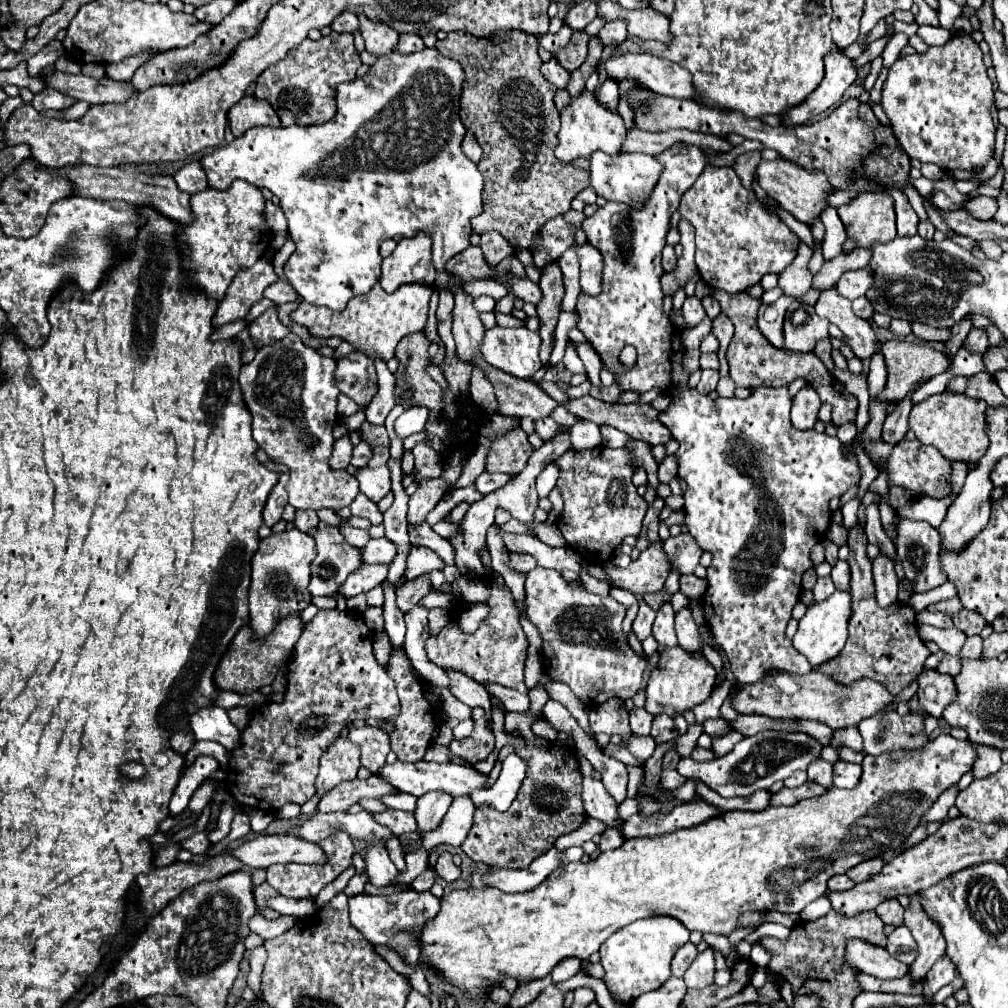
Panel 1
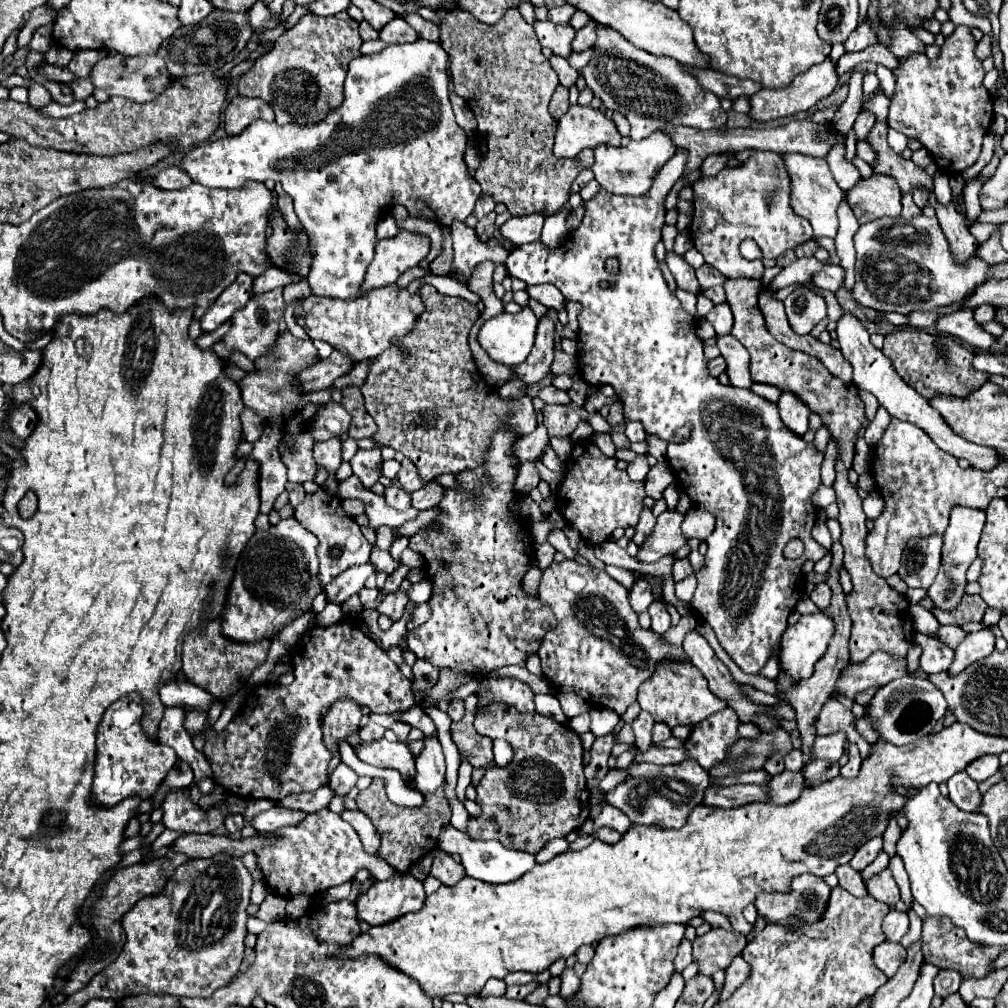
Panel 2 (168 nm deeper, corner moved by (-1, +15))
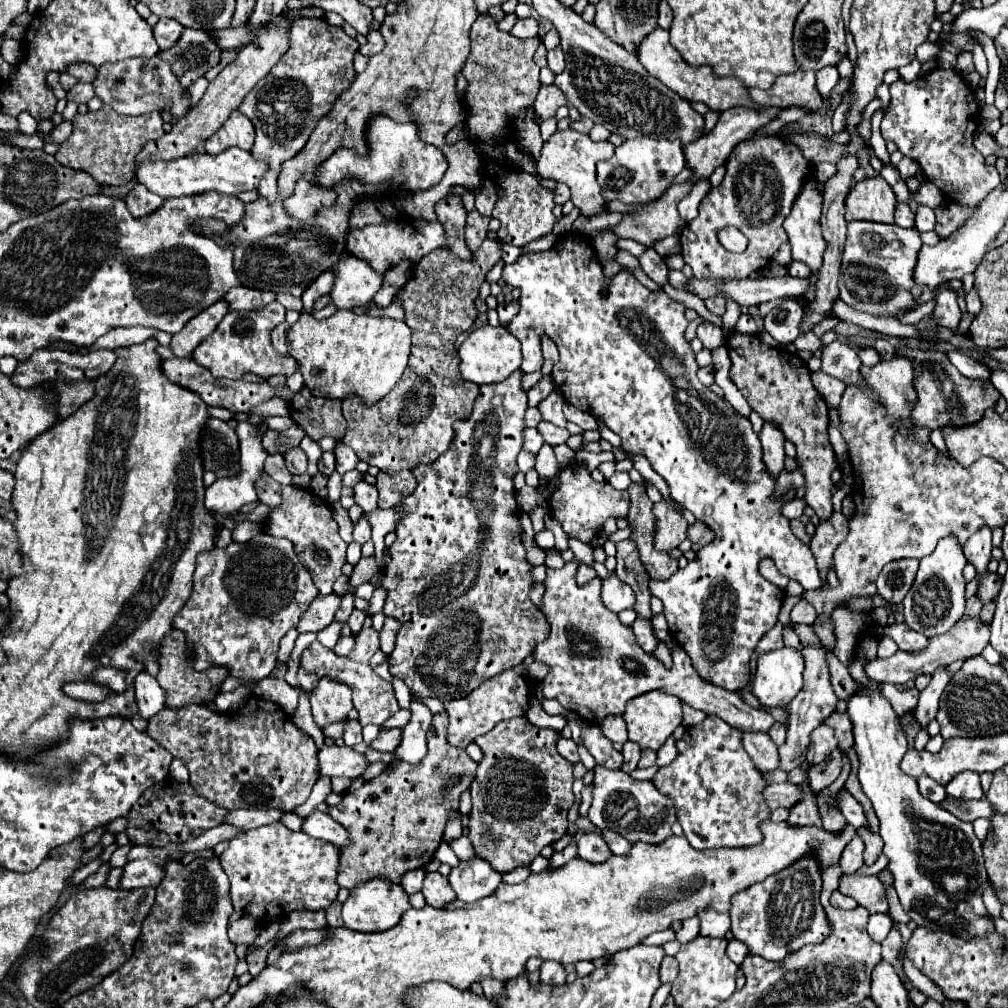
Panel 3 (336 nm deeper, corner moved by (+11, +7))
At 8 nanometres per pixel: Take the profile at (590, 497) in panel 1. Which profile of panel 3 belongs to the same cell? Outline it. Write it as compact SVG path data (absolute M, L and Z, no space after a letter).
M580 463L566 465L560 475L560 485L556 491L552 491L550 497L550 513L554 519L560 521L562 529L568 533L568 537L580 539L582 543L590 543L598 529L610 519L622 519L628 515L630 509L630 497L626 491L616 491L610 483L596 483L590 475L590 471Z

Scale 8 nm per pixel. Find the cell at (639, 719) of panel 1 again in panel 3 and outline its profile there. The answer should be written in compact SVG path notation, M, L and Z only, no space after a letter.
M626 741L624 749L622 749L622 755L624 755L622 771L632 773L636 769L636 765L638 765L638 759L640 759L640 745L636 741Z

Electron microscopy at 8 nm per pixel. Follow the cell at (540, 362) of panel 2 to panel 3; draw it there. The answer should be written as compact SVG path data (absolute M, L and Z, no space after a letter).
M518 369L516 373L512 373L510 377L506 377L500 383L492 383L492 385L482 385L480 387L480 397L474 403L474 411L470 415L470 419L466 419L464 423L456 423L456 437L452 443L452 449L448 449L448 453L444 453L444 457L436 459L434 463L428 465L418 465L412 473L418 479L418 487L416 491L404 499L402 509L404 509L404 519L402 523L396 527L396 543L390 547L390 563L386 565L386 571L382 573L382 587L388 589L388 599L384 605L384 613L388 617L396 617L398 621L402 621L402 629L398 631L396 637L396 647L392 651L392 655L388 657L390 663L390 671L392 675L400 677L414 695L418 697L438 697L442 701L450 701L450 699L460 699L466 697L470 691L474 691L476 687L480 687L486 679L496 677L498 673L504 673L516 665L520 665L528 655L532 655L534 647L538 643L542 643L548 633L550 633L550 625L544 617L544 613L530 601L528 597L528 589L534 583L530 577L530 563L526 561L526 551L522 547L520 541L520 507L516 503L516 491L514 491L514 475L518 473L518 465L516 465L516 457L522 449L522 431L524 431L524 413L528 409L528 399L526 399L526 389L522 387L522 369Z

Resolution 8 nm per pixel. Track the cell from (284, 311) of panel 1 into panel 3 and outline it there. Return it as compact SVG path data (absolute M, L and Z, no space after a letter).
M300 17L288 31L288 43L288 51L270 69L270 73L254 85L238 107L238 111L244 113L256 129L252 153L270 163L272 171L262 177L258 193L272 203L276 201L278 167L302 151L318 121L332 111L334 101L356 77L352 59L358 51L358 43L348 37L342 27L334 27L326 19Z

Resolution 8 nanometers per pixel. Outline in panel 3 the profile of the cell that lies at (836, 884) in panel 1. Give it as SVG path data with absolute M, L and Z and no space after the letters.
M838 889L832 893L832 897L830 897L830 903L834 905L834 907L838 907L838 909L854 909L858 903L852 899L852 897L848 897L848 895L844 895L844 893L840 893Z

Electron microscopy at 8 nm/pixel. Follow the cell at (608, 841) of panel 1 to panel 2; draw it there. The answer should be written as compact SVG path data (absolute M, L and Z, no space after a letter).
M602 827L602 829L598 829L598 833L596 833L596 837L598 837L600 841L604 841L604 843L608 843L608 845L614 845L614 843L618 843L618 841L622 839L622 835L620 835L618 831L614 831L614 829L610 829L610 827Z

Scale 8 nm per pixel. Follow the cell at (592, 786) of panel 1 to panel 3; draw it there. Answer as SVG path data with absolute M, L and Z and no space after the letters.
M608 829L602 831L602 837L604 837L604 841L608 843L608 847L612 849L612 853L616 853L616 855L628 853L628 849L630 849L630 841L628 841L628 839L624 839L624 837L620 837L618 833L608 831Z

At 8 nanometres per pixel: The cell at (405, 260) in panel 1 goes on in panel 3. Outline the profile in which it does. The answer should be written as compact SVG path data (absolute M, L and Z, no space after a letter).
M348 255L348 261L340 265L340 279L336 279L336 289L332 289L332 301L338 309L360 307L380 291L384 275L376 271L368 261Z

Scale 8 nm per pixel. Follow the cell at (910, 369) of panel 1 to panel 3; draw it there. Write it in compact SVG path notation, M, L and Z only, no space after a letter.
M900 345L896 349L898 357L908 357L914 365L914 389L916 389L916 403L912 405L912 423L918 427L938 429L944 425L972 425L980 421L980 415L984 415L984 409L992 407L1000 393L998 389L988 381L968 381L966 377L960 377L956 373L956 367L948 361L946 353L940 351L920 351L906 345Z

